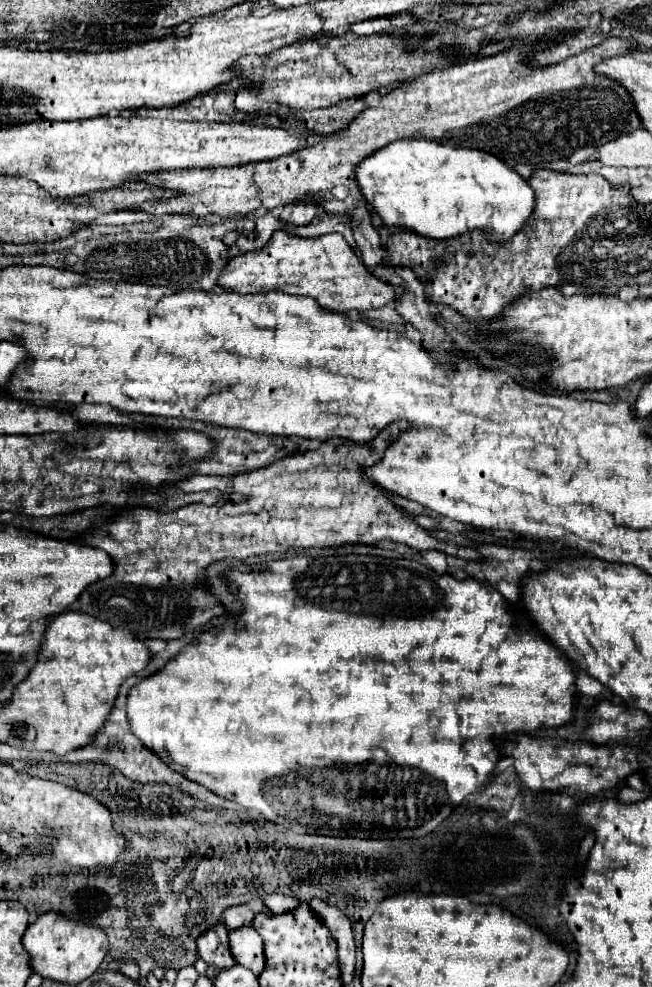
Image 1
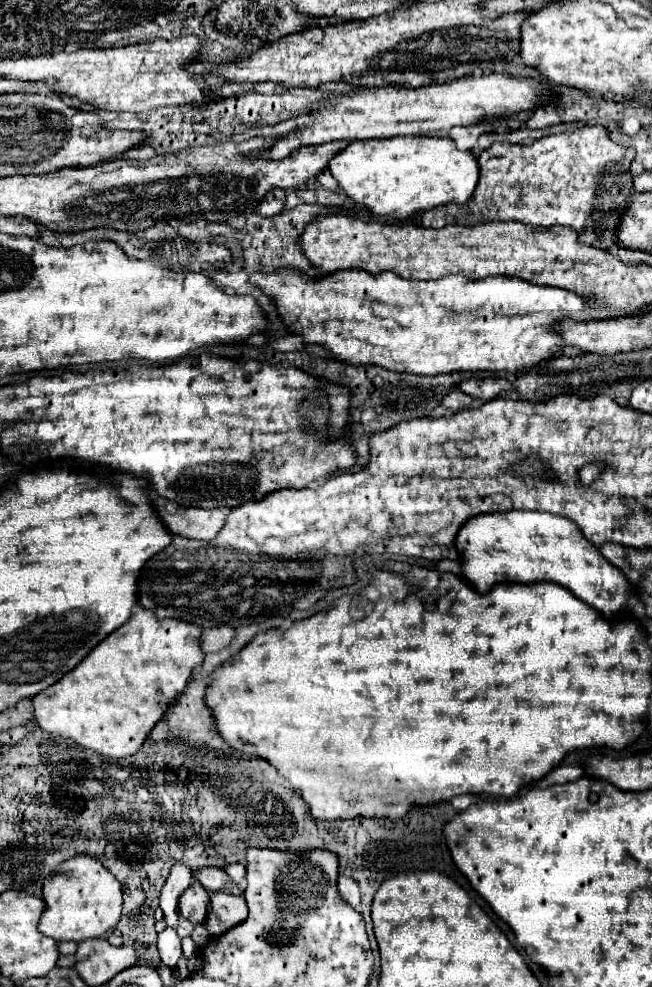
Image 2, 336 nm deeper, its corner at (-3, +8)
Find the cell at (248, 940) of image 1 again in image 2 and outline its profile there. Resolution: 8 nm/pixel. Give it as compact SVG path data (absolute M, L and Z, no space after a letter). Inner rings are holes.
M225 891L211 893L205 927L213 937L239 925L247 917L247 903L243 895L231 895Z

